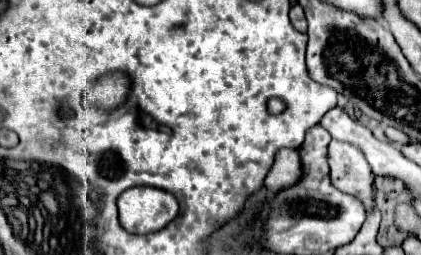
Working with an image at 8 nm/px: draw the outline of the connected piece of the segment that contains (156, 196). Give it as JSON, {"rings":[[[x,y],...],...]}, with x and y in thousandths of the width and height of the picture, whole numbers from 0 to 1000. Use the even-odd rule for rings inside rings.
{"rings":[[[314,733],[280,780],[285,875],[309,914],[361,914],[423,843],[423,788],[375,733]]]}

